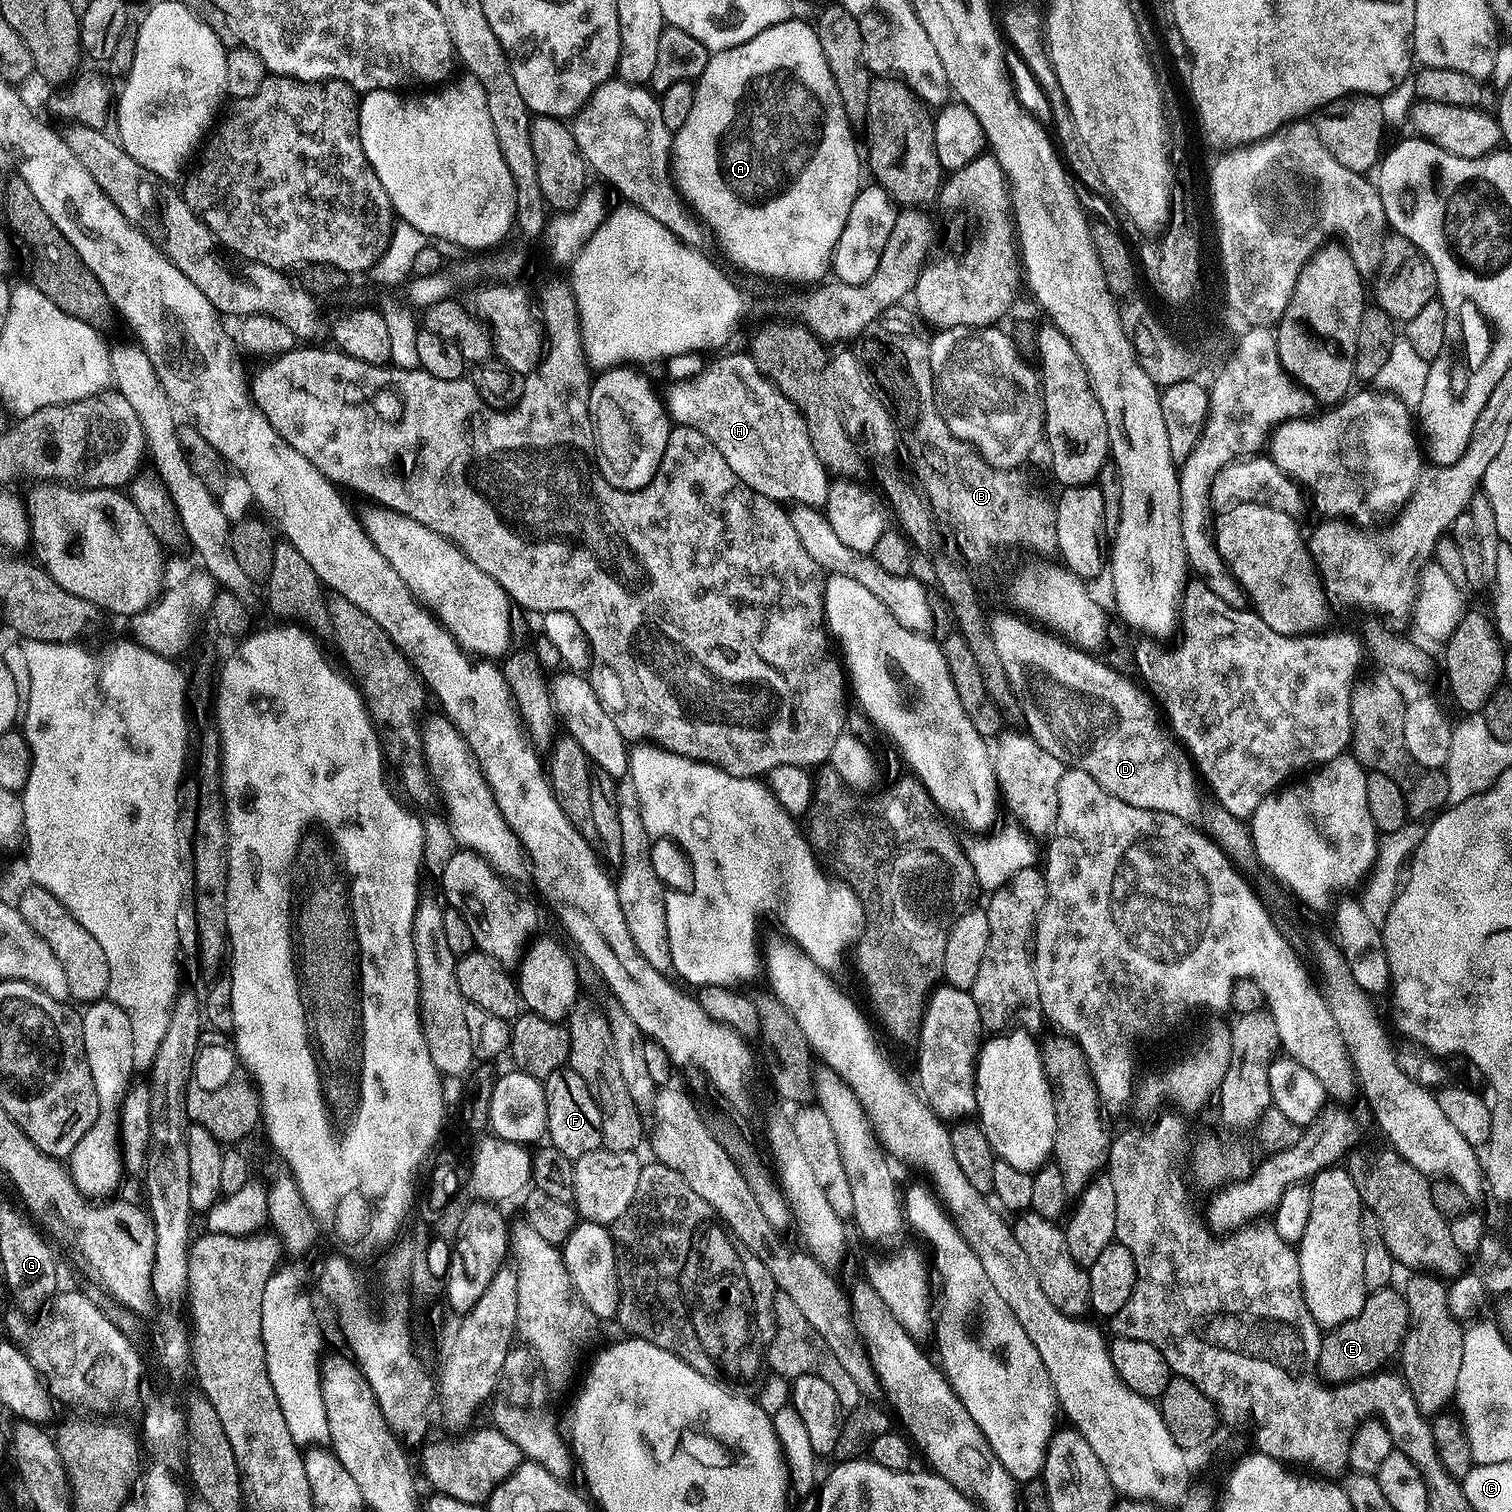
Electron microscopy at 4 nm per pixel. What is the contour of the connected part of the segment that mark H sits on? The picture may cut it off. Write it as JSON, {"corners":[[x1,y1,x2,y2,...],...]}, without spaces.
{"corners":[[744,352,720,356,691,380,675,383,666,395,666,411,677,425,696,428,706,434,706,438,718,446,722,458,730,462,730,470,734,470,734,474,738,474,738,478,758,494,774,502,793,500,792,504,796,506,823,509,828,497,830,472,819,460,811,444,807,422,796,404,790,402,790,398,786,398,786,394,782,394,782,390,778,390,761,372,759,363,749,353,748,356]]}

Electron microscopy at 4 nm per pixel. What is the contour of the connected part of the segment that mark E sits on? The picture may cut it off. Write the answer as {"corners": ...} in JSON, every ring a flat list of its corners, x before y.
{"corners":[[1389,1286,1369,1293,1362,1310,1354,1319,1348,1319,1323,1335,1318,1364,1321,1377,1327,1383,1337,1384,1373,1375,1385,1365,1382,1364,1386,1360,1384,1350,1396,1352,1401,1349,1410,1325,1410,1310,1401,1291,1394,1291]]}

